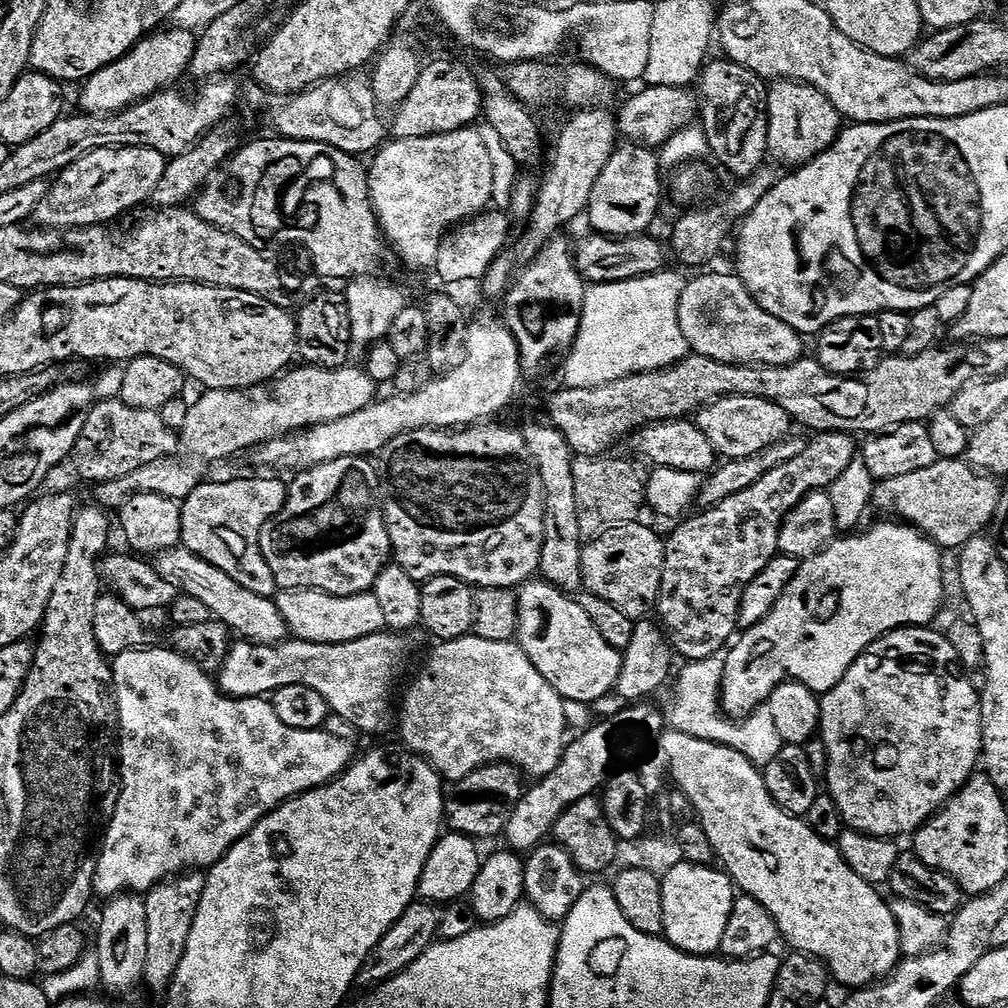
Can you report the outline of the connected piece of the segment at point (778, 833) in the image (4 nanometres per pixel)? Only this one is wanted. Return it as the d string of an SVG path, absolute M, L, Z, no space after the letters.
M679 730L665 731L659 737L658 743L660 743L661 750L664 751L665 758L672 763L673 782L680 787L677 789L687 798L691 811L693 813L696 811L697 817L695 816L695 819L706 834L706 838L710 838L710 846L716 851L716 860L722 865L723 871L732 877L733 885L743 895L754 897L758 902L762 902L762 906L766 906L766 910L770 910L770 918L774 918L779 939L785 940L792 952L801 952L807 956L812 956L815 960L821 960L828 967L831 979L835 983L837 980L838 983L845 984L848 990L867 988L868 985L883 980L885 976L889 976L893 972L902 959L902 953L900 950L900 931L898 930L898 922L892 913L891 903L887 899L884 901L876 893L879 892L877 885L868 884L862 878L858 878L858 874L854 874L854 870L850 870L850 866L846 866L839 847L833 841L818 838L818 834L814 834L814 830L810 830L807 819L792 816L786 810L778 807L770 794L770 790L766 790L766 782L761 769L750 763L742 754L738 754L738 750L730 750L730 746L706 742L702 738L694 738Z

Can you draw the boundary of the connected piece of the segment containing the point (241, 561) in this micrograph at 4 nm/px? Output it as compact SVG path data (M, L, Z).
M224 480L221 484L201 482L180 504L180 544L198 554L198 558L210 562L210 566L218 566L222 574L230 574L238 586L246 586L246 590L253 594L275 597L278 589L274 570L270 570L270 566L266 566L266 558L262 558L260 535L266 522L270 522L280 513L282 506L286 506L287 497L288 484L280 480Z

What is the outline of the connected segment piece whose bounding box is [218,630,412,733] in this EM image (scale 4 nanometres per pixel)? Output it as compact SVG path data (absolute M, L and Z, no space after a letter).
M385 630L370 634L366 638L337 644L315 644L309 640L295 638L289 638L282 644L236 642L228 651L226 662L218 673L220 691L234 697L235 700L241 700L251 696L264 698L286 686L310 686L310 690L318 690L318 694L326 698L329 709L351 724L357 733L384 732L391 724L393 727L394 701L401 687L400 679L403 678L404 671L412 660L412 644L408 639L407 635Z

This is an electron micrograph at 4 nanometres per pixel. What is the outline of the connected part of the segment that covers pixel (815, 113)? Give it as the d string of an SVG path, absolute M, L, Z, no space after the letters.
M781 80L773 83L768 90L768 150L771 159L777 165L792 164L791 166L803 166L809 164L816 156L828 151L832 143L840 136L842 131L842 117L830 98L822 94L817 88L809 84L798 84L795 80Z

